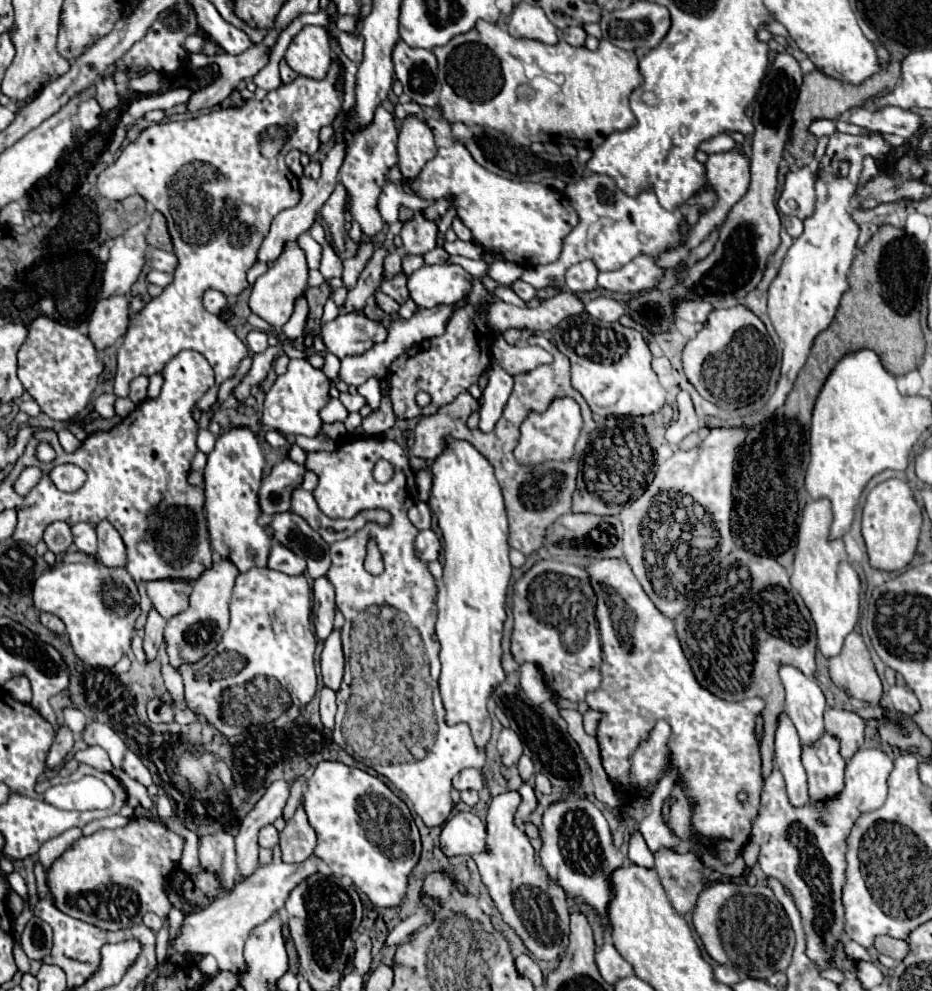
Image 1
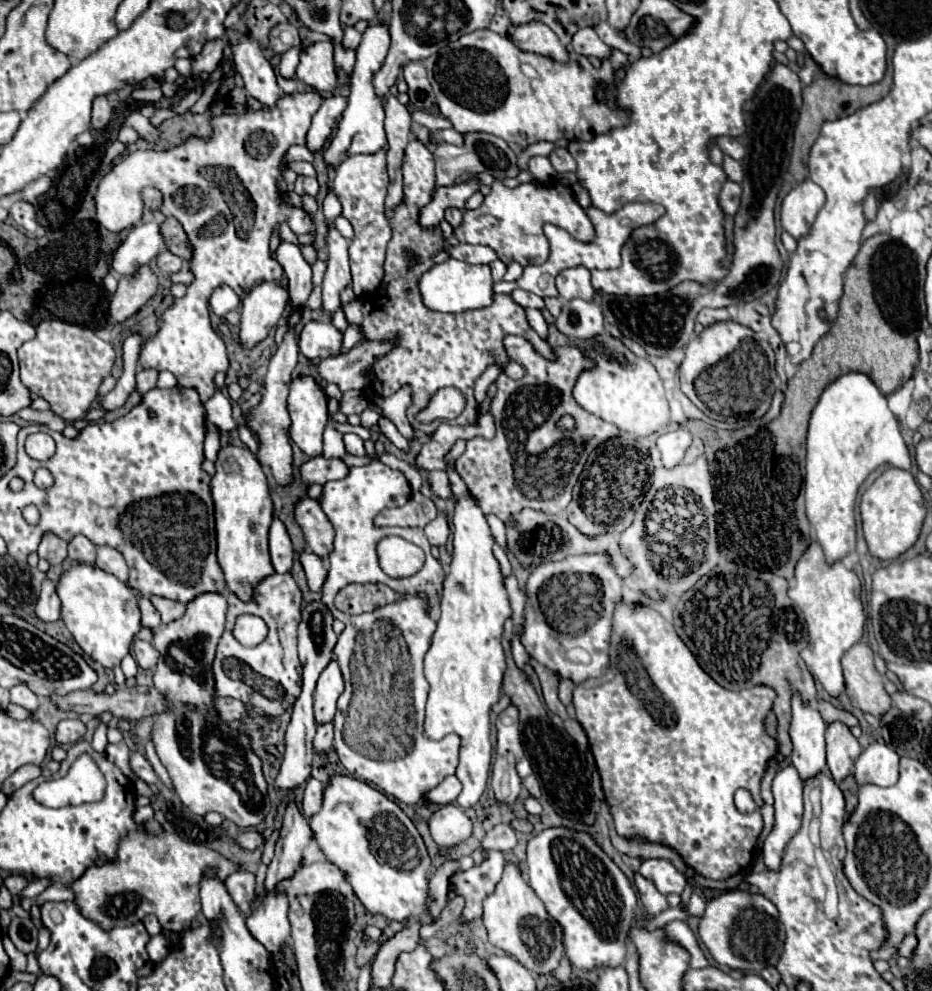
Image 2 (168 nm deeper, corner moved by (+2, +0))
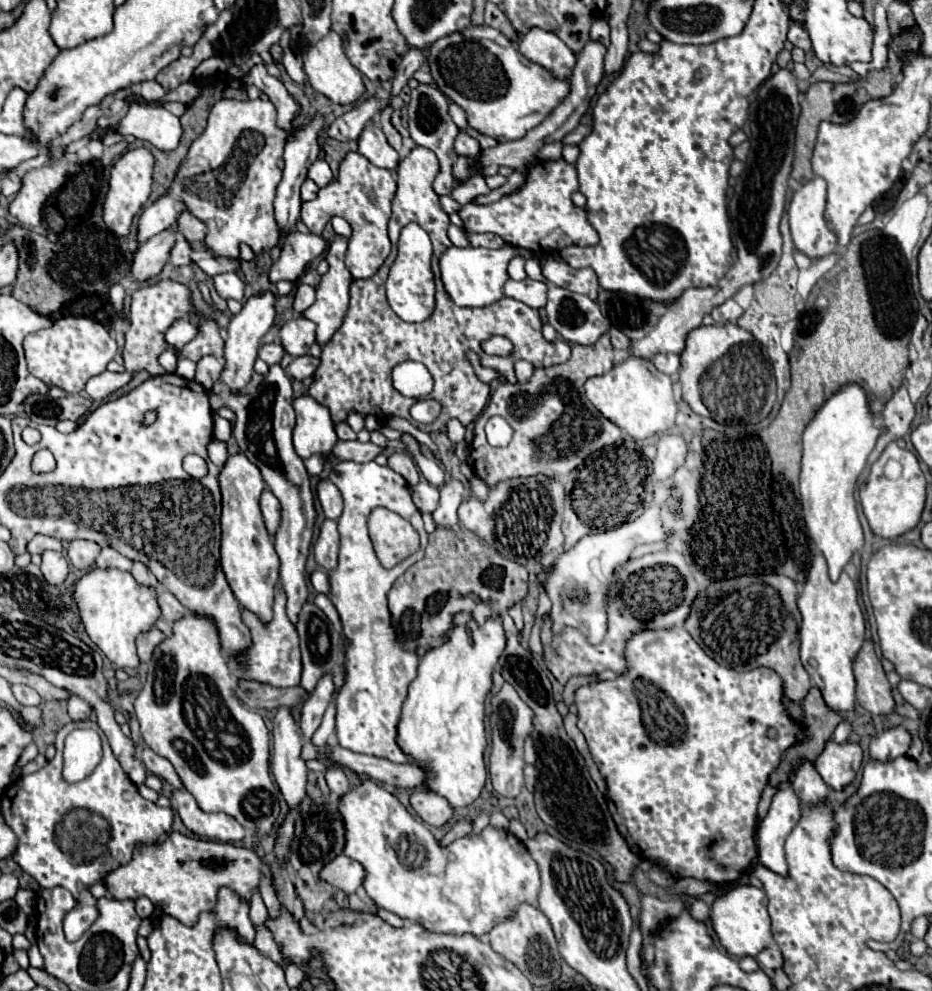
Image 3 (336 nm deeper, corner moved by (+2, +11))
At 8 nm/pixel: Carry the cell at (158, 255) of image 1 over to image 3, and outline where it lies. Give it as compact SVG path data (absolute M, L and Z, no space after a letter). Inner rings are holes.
M176 233L176 243L170 251L170 263L172 265L190 265L192 263L190 253L192 253L192 249L188 247L188 241L180 233Z

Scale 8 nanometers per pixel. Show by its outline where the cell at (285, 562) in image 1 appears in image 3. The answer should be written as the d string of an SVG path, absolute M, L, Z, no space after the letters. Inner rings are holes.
M264 489L262 493L262 499L260 499L260 505L262 505L262 515L264 515L264 521L266 521L266 529L270 533L270 537L274 539L276 537L276 531L280 527L280 503L278 499L272 495L270 489Z

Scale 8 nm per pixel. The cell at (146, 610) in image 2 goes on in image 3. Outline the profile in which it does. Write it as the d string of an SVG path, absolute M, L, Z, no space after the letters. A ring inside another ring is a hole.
M134 563L134 567L132 567L132 577L140 583L140 585L144 585L144 587L152 587L152 589L158 589L158 581L156 581L156 577L146 569L146 565L142 565L142 563Z

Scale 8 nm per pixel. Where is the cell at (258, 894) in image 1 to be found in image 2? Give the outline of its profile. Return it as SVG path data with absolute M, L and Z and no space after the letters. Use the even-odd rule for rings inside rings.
M314 838L307 845L305 850L310 850L310 862L303 861L294 878L280 882L276 890L284 890L288 896L318 894L324 890L338 890L338 886L346 880L346 874L326 860Z

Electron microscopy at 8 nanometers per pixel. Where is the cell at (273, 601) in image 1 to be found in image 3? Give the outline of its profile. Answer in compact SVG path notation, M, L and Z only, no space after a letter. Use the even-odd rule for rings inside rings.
M278 585L276 603L274 603L274 617L270 623L262 623L258 615L248 609L242 609L242 621L252 631L252 643L246 651L234 655L234 675L238 679L254 679L258 683L266 683L272 687L296 687L300 683L302 663L300 663L300 649L298 649L298 633L292 621L286 615L286 595Z

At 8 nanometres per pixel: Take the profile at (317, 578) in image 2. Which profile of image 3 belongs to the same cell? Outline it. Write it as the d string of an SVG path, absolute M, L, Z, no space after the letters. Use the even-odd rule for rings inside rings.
M316 569L316 571L310 575L310 581L312 581L312 585L314 585L314 589L316 589L318 593L324 593L324 595L330 593L330 591L328 591L328 575L326 575L322 569Z

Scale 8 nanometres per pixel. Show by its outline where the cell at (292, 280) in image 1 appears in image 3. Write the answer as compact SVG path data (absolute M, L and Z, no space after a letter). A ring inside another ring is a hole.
M262 291L262 293L256 293L252 295L242 311L238 315L232 317L230 325L228 325L228 339L226 339L226 347L224 347L224 359L226 359L226 367L222 371L222 377L220 381L232 389L234 393L242 391L242 387L250 381L252 377L252 367L254 367L254 361L258 357L258 347L260 347L260 339L268 333L268 329L272 327L274 323L274 317L276 317L276 297L272 291Z

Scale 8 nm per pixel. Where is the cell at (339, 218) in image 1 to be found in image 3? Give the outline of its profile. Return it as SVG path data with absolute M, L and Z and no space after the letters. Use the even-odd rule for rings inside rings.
M338 237L338 239L334 239L334 241L330 243L330 247L328 247L328 251L326 251L326 261L328 261L330 269L328 269L326 275L322 275L322 281L320 281L320 285L318 285L318 289L316 289L316 301L314 301L314 305L308 307L308 309L302 313L306 319L310 319L310 321L314 321L314 323L318 325L318 327L316 327L316 341L318 341L320 345L324 345L324 343L338 331L340 323L344 321L346 309L348 309L348 299L350 299L348 287L350 287L350 283L352 283L352 275L350 275L348 267L344 265L346 247L348 247L348 243L346 243L346 239L342 239L342 237Z

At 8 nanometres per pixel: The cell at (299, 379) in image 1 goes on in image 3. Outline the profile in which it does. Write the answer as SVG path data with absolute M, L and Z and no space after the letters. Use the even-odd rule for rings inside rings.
M302 393L292 401L296 411L294 427L294 447L302 459L308 459L314 453L330 455L334 443L338 441L330 411L320 405L310 393Z

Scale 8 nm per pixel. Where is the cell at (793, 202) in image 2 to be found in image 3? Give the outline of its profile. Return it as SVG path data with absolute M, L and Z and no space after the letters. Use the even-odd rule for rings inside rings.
M814 177L806 181L794 195L788 207L788 219L790 219L790 231L794 247L806 253L810 259L826 257L836 249L836 237L828 231L824 223L824 205L826 205L826 181L820 177Z

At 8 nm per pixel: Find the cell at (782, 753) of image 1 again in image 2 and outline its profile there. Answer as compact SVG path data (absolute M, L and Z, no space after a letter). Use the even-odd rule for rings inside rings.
M794 766L778 770L772 782L774 794L774 828L764 840L762 860L768 870L778 870L786 844L800 830L802 820L802 780Z

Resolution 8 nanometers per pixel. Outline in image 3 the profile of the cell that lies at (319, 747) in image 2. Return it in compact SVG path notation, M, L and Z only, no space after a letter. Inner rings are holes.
M326 763L326 783L328 783L330 791L336 795L342 795L350 787L344 771L340 767L336 767L334 763Z

